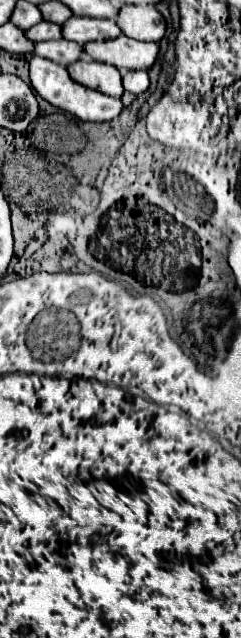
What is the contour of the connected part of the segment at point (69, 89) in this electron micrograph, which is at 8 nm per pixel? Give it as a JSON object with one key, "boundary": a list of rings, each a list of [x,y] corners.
{"boundary":[[[43,58],[31,60],[31,86],[51,106],[61,108],[65,112],[71,112],[73,116],[77,116],[83,122],[109,122],[109,120],[117,118],[119,112],[123,110],[121,98],[111,98],[111,96],[105,96],[101,92],[93,92],[93,90],[73,82],[67,74],[67,68],[57,66],[55,62],[49,62]]]}

